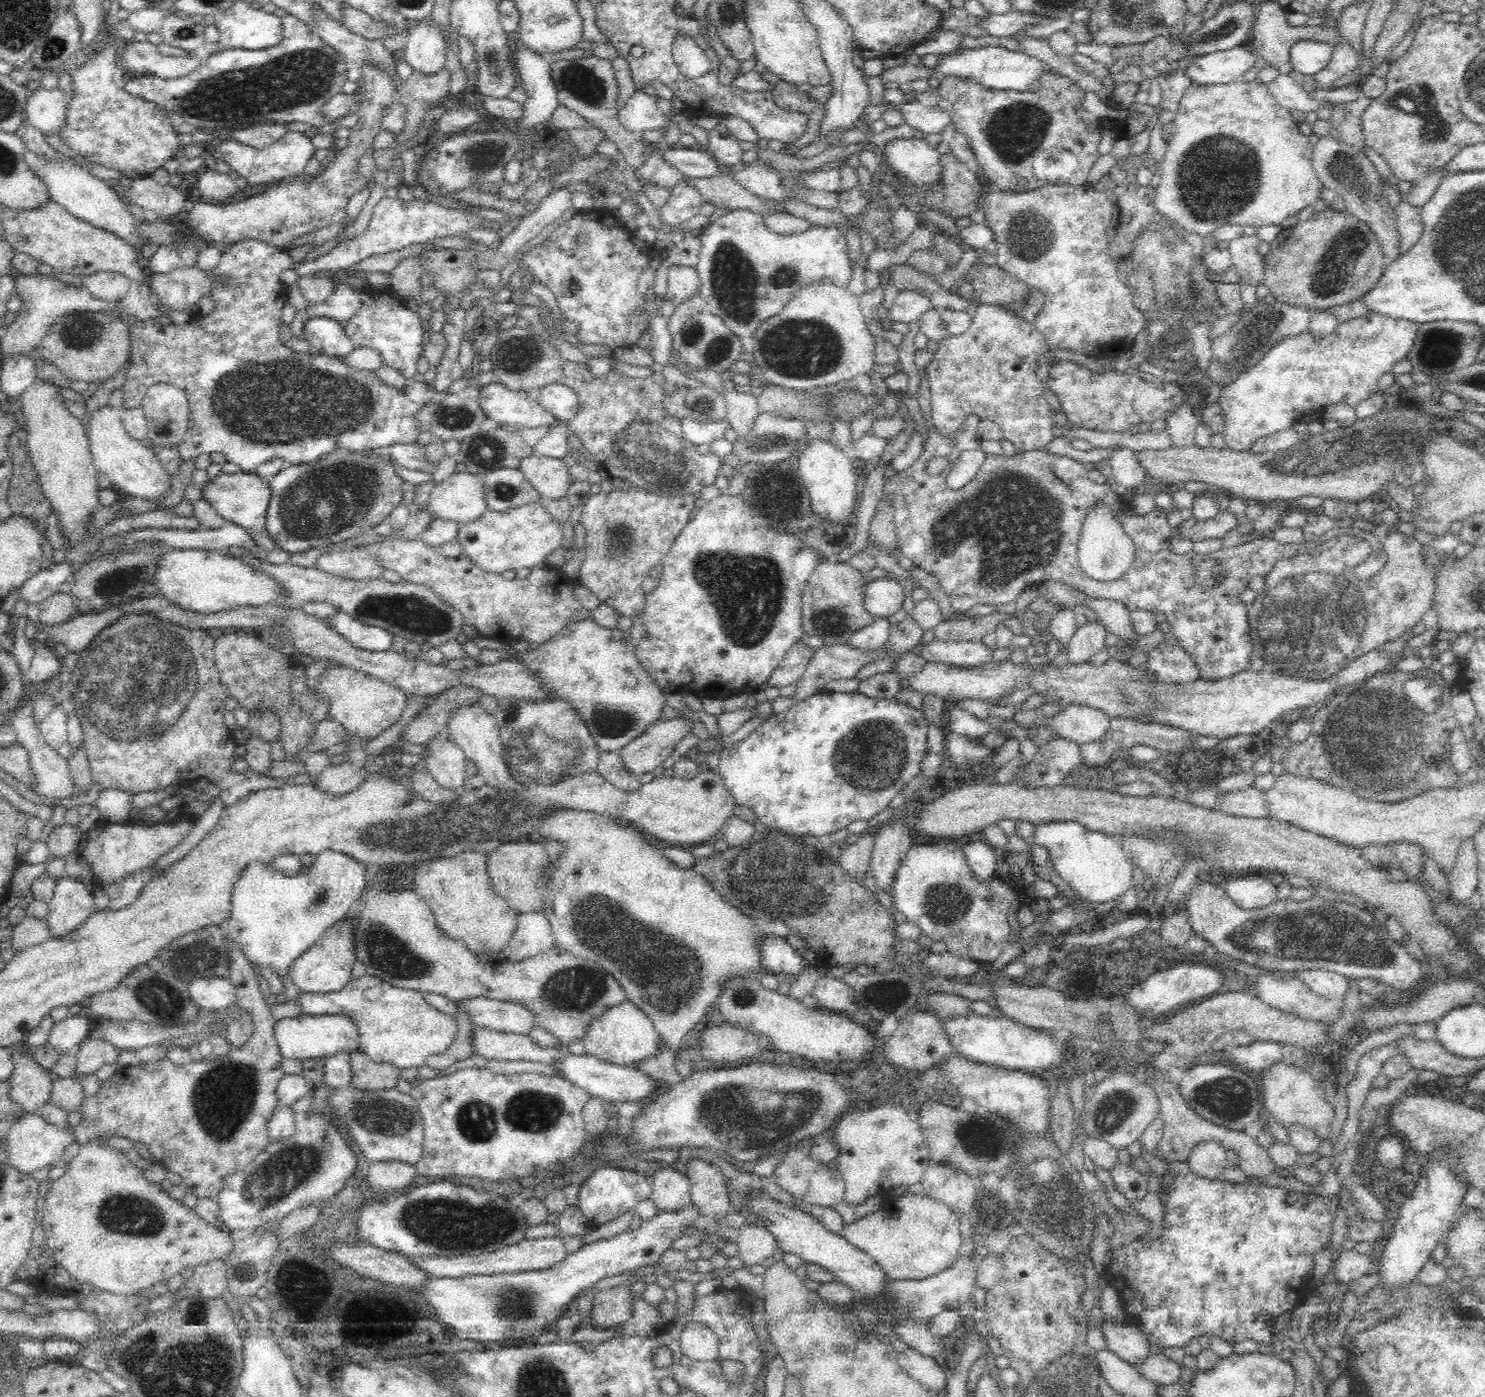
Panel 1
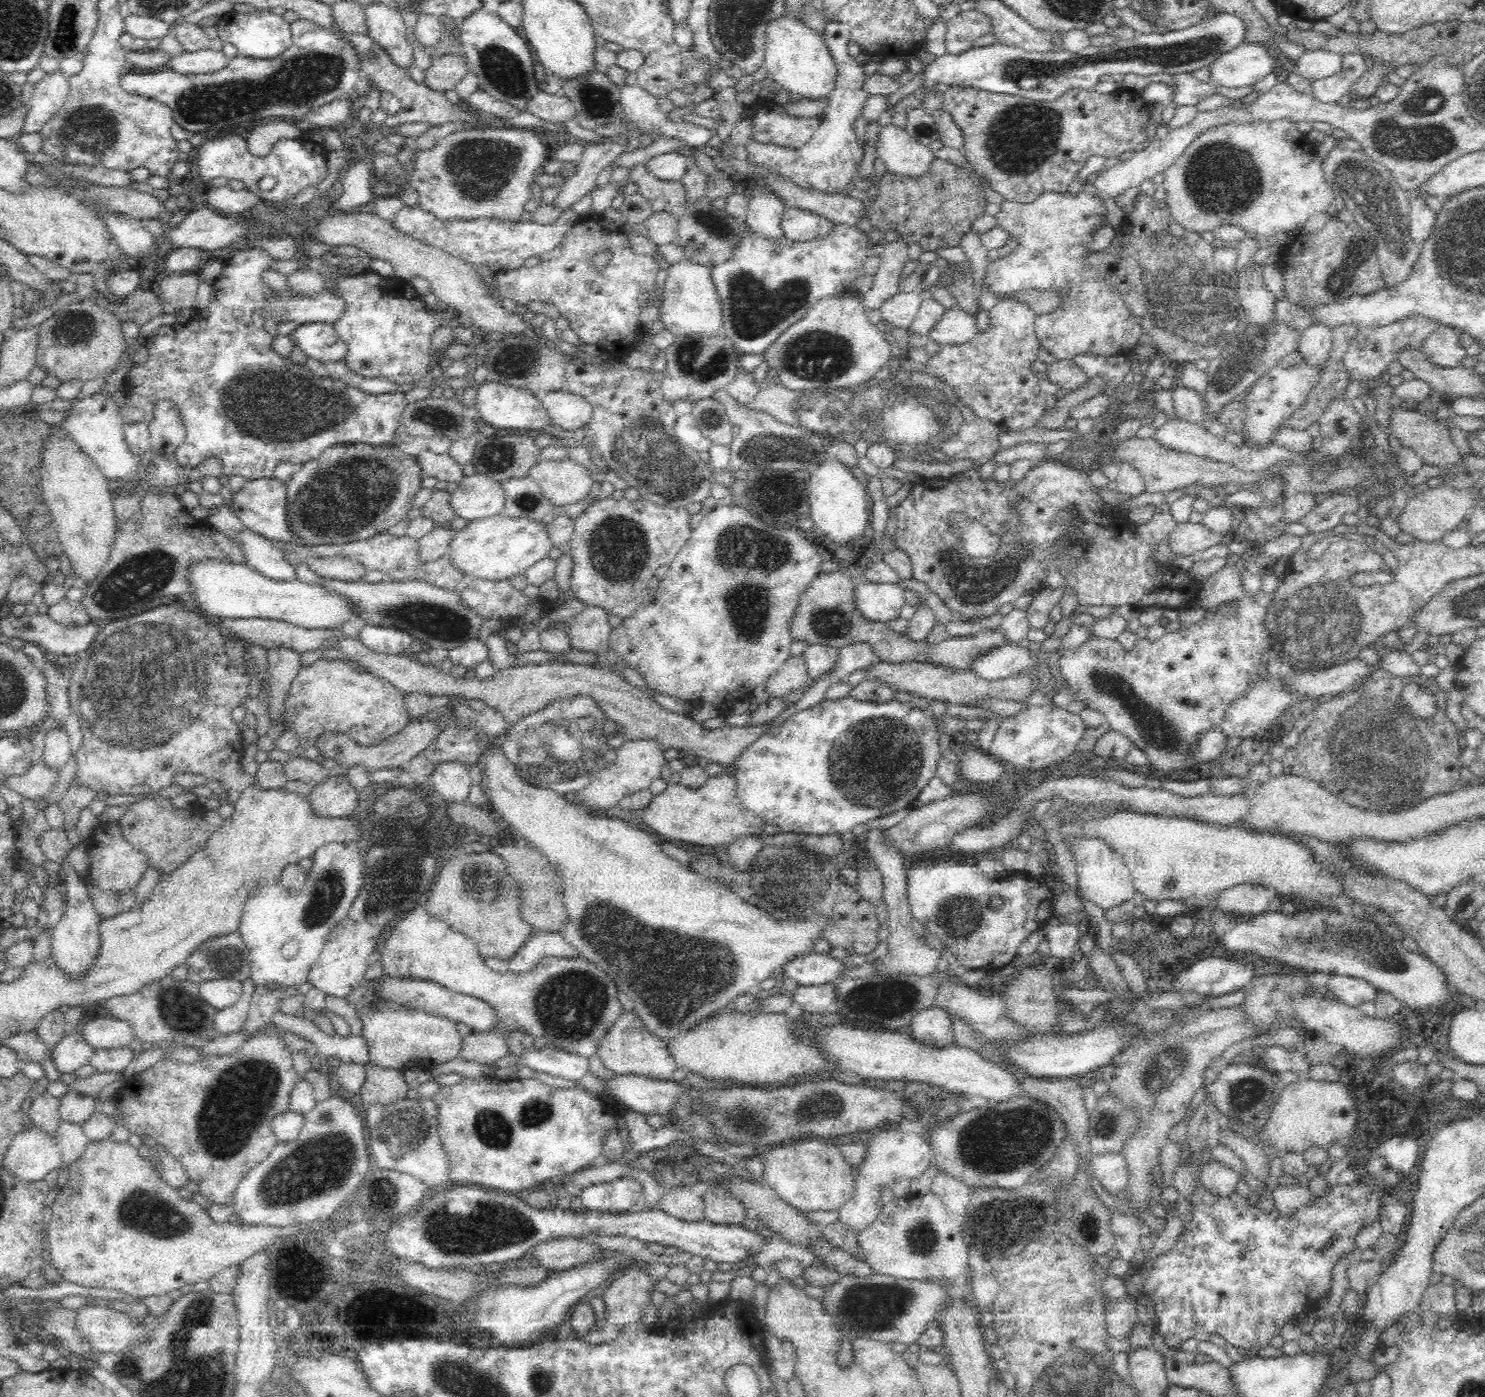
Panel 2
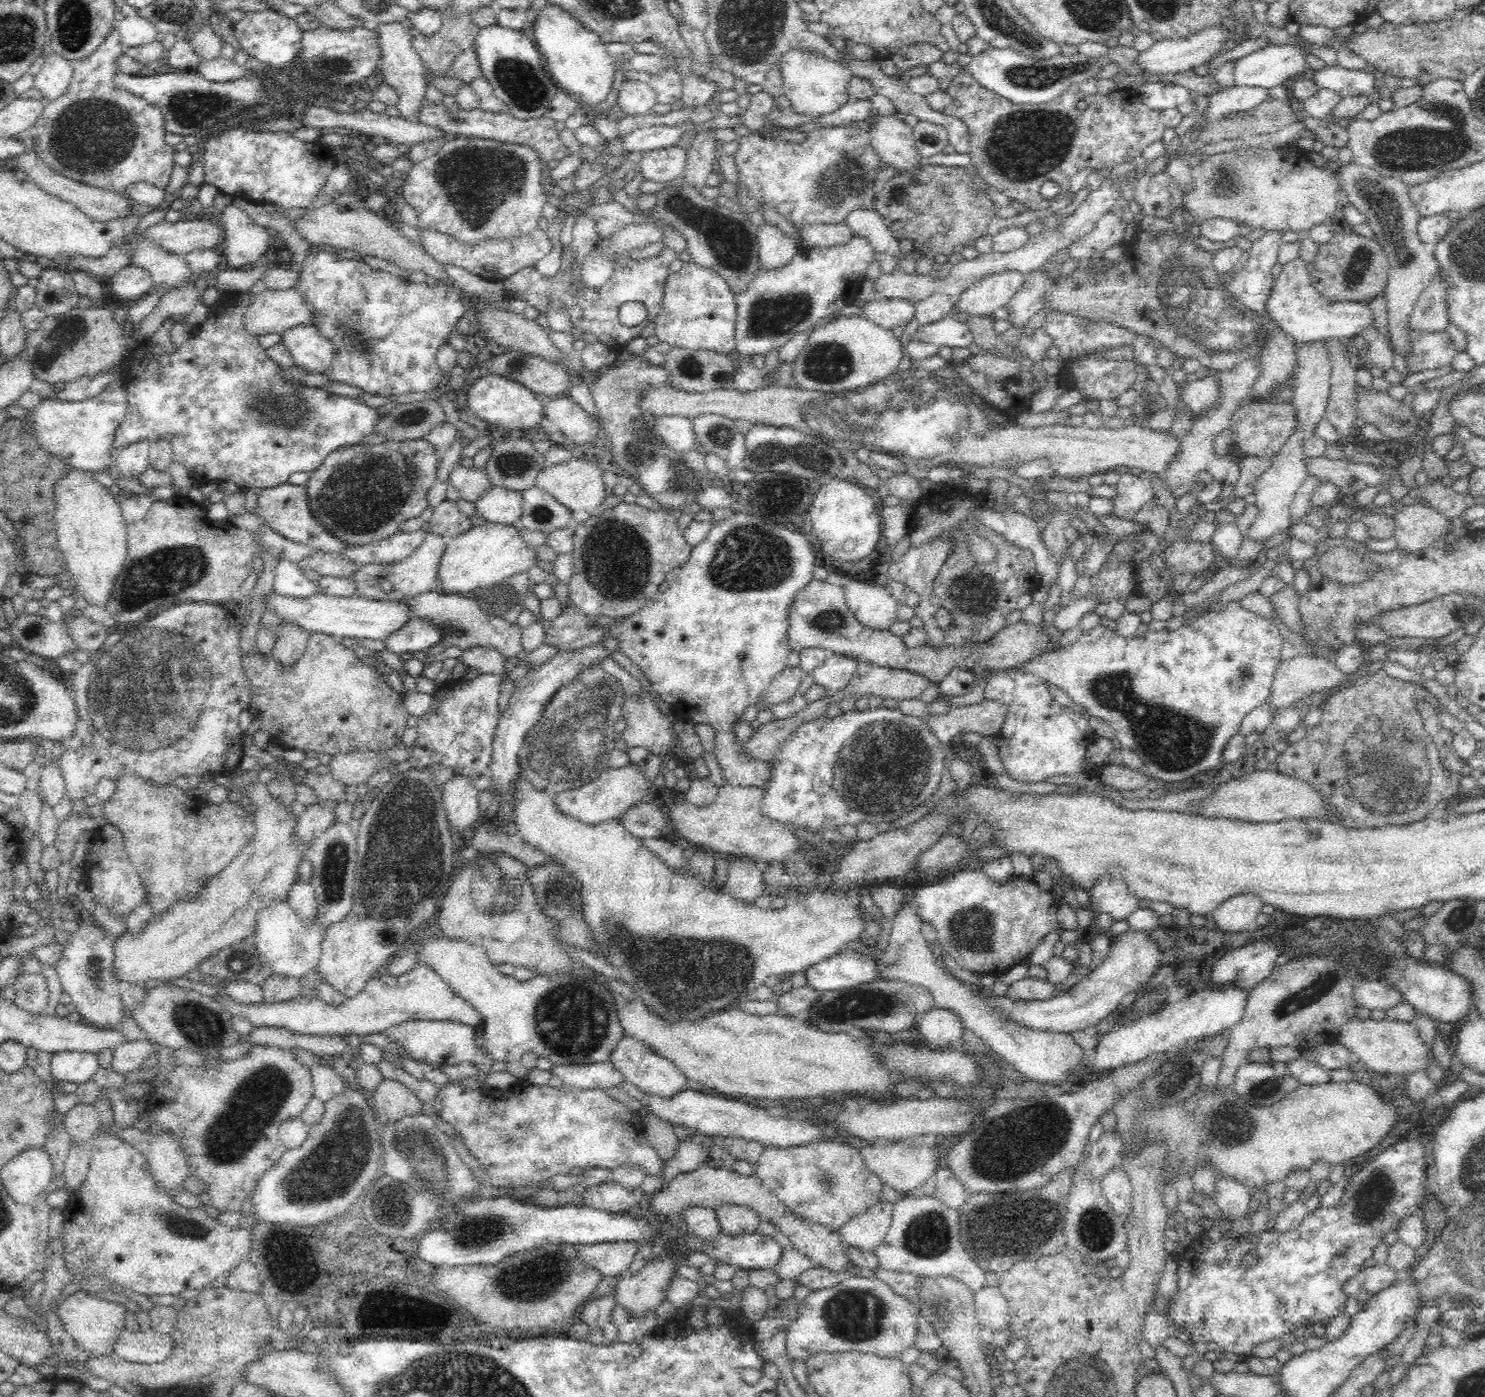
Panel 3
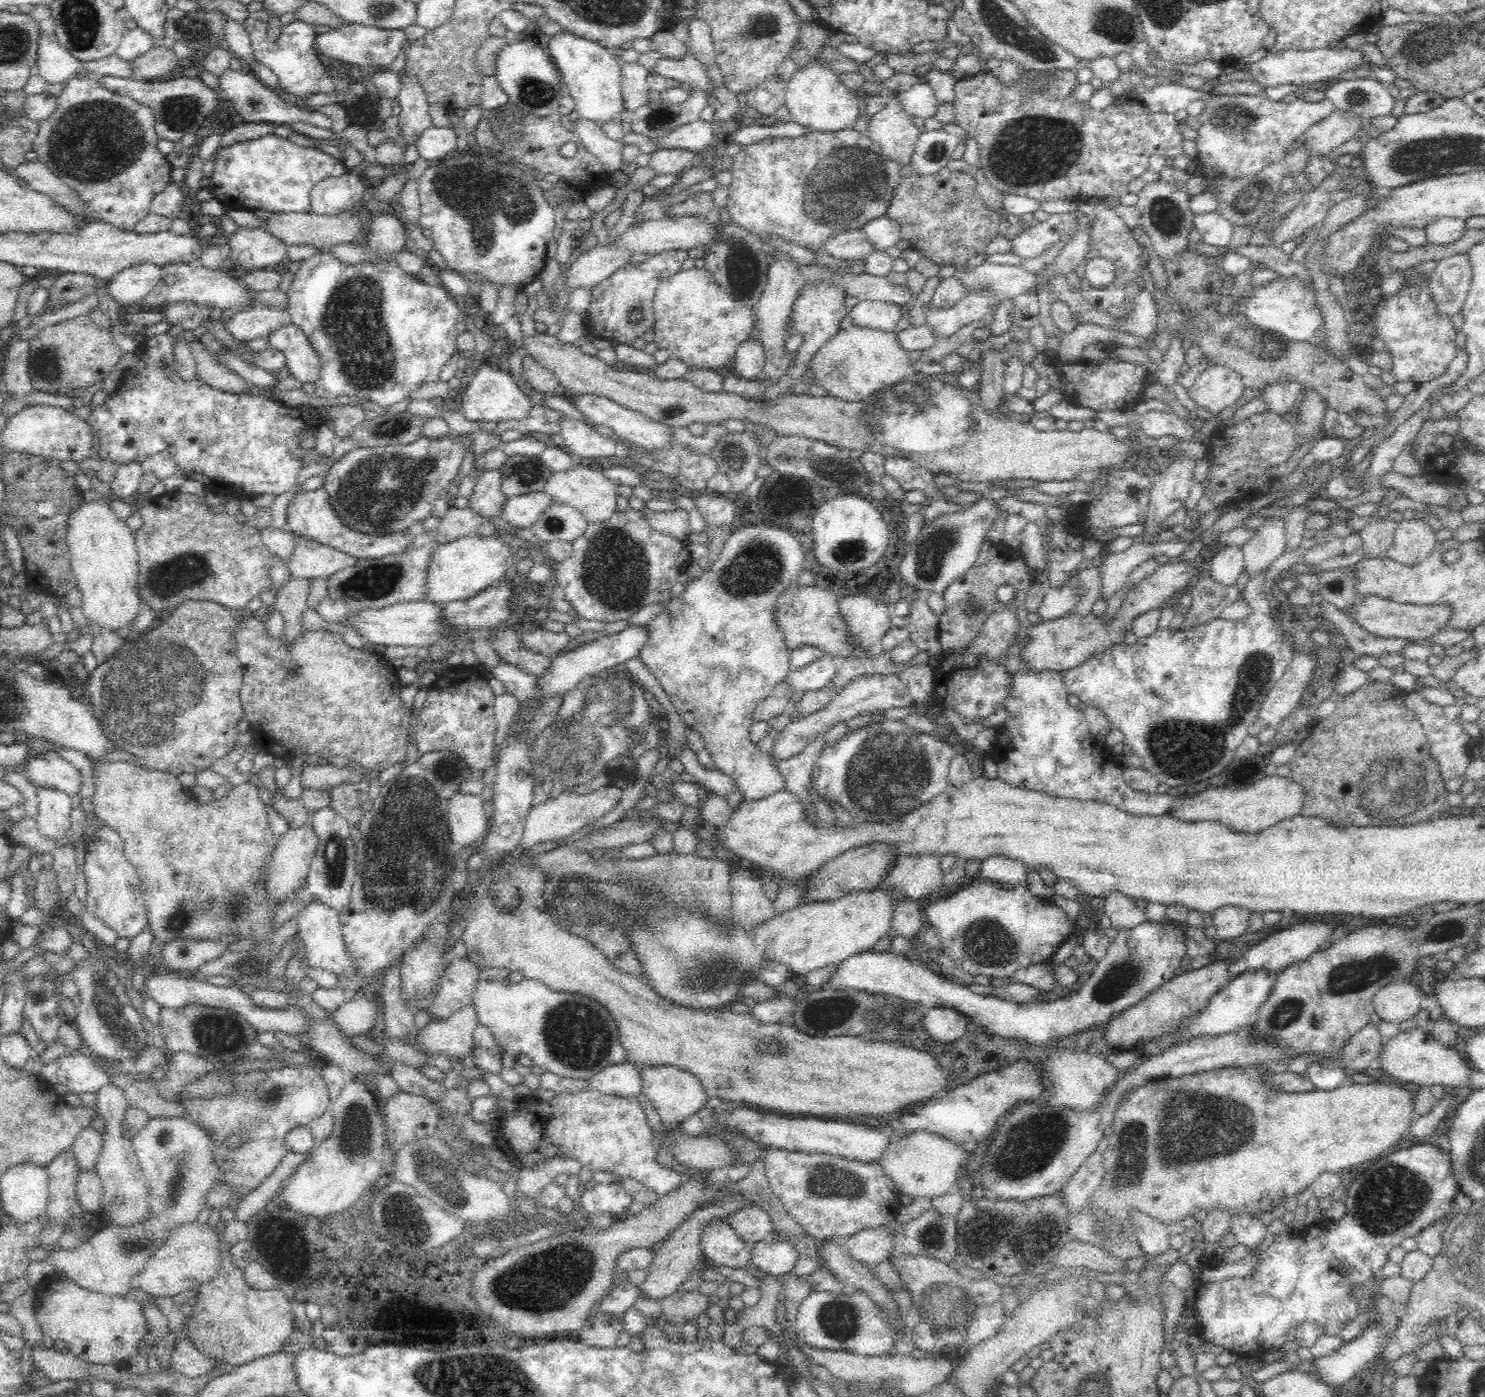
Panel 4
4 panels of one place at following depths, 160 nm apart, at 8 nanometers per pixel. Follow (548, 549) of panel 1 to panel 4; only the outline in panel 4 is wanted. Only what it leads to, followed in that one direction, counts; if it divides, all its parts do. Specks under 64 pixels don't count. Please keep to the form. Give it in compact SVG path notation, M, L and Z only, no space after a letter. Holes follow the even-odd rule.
M472 535L457 538L439 545L432 554L428 568L426 593L432 602L441 605L457 600L466 600L505 579L506 572L519 562L512 544L498 535Z

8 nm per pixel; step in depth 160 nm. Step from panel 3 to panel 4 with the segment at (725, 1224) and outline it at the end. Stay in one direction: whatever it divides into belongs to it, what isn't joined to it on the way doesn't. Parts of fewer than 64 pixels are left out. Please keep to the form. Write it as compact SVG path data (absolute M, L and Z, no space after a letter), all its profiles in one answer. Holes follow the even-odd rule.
M751 1206L736 1210L726 1218L727 1224L734 1229L740 1241L748 1245L766 1240L773 1234L772 1221L768 1214L760 1208Z

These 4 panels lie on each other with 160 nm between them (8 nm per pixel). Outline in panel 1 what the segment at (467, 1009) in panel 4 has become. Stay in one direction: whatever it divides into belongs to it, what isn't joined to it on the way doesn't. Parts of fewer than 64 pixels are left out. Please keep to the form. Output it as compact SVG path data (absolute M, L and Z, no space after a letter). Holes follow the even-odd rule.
M364 975L352 980L342 990L328 994L298 994L294 998L304 1015L348 1013L358 1027L359 1049L377 1063L392 1063L400 1068L419 1068L429 1056L444 1052L457 1033L457 1019L423 1001L417 991L397 988L379 978Z

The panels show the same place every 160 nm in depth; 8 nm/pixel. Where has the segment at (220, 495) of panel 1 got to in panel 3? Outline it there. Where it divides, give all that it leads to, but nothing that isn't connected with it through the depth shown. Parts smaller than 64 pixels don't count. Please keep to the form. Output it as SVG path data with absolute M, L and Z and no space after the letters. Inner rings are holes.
M290 483L270 485L261 489L254 504L256 504L254 516L258 516L266 524L266 529L283 536L286 540L308 545L315 551L328 551L336 554L342 547L348 547L348 544L342 544L336 540L315 522L315 518L310 515L310 509L308 509L304 486Z

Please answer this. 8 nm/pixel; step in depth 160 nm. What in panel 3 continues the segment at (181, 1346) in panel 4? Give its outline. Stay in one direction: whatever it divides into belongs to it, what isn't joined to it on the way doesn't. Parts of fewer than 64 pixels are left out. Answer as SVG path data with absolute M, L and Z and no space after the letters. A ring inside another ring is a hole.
M128 1325L122 1332L118 1332L112 1352L124 1360L150 1364L164 1360L172 1348L172 1336L154 1331L138 1330L137 1326Z

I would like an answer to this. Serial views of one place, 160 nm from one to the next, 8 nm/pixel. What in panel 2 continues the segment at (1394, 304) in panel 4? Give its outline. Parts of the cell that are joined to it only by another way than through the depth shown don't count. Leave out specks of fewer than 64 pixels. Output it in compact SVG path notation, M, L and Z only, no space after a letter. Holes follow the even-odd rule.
M1438 325L1421 344L1420 353L1441 368L1460 367L1466 350L1460 340L1460 331L1448 325Z

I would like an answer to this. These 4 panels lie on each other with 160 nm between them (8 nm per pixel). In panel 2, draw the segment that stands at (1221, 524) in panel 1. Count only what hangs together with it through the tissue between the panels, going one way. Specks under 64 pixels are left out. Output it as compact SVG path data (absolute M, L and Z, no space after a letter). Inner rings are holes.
M1200 521L1177 524L1168 538L1171 551L1176 556L1192 556L1222 542L1222 533L1212 531Z

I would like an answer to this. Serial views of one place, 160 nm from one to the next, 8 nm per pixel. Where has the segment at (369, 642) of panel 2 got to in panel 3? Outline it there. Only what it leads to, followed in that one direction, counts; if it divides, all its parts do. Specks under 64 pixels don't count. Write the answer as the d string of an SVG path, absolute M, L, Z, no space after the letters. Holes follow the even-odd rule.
M419 618L408 619L408 622L405 622L400 628L394 629L382 639L384 648L396 655L414 651L427 652L428 648L440 642L439 630Z

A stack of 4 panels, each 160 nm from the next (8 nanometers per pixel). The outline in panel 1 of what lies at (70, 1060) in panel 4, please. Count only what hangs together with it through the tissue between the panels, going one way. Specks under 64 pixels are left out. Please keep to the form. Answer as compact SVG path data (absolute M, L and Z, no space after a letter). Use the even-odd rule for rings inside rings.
M68 1015L68 1018L55 1022L50 1029L47 1042L61 1054L76 1054L77 1046L93 1034L88 1018L78 1015Z

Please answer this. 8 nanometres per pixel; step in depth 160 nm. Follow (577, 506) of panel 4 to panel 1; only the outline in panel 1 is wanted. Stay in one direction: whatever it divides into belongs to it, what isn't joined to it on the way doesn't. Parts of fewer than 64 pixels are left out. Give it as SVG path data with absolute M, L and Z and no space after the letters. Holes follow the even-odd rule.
M531 454L520 461L518 469L542 500L566 496L573 483L563 459Z

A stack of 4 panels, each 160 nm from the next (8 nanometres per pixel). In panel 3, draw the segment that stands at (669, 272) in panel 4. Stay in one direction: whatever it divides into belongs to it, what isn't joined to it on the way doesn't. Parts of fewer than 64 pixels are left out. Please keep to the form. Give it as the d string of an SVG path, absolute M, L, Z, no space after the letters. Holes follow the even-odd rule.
M573 247L562 248L560 270L552 278L544 278L536 268L527 267L502 280L502 286L509 298L526 300L527 306L533 306L540 312L548 311L551 305L562 305L574 328L590 332L598 342L606 344L609 349L621 350L627 342L639 337L645 325L626 326L620 321L620 308L628 302L638 302L644 306L648 322L652 322L663 306L665 283L669 276L668 268L678 258L678 254L667 247L656 257L645 260L632 260L629 256L617 262L610 280L596 289L577 288L575 282L575 260Z

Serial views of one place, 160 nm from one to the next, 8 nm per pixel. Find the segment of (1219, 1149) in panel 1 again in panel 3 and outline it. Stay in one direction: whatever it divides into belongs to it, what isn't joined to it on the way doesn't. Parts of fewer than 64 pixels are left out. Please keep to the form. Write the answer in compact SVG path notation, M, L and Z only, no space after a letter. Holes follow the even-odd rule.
M1216 1176L1214 1182L1214 1203L1222 1214L1237 1221L1250 1212L1250 1189L1228 1176Z

